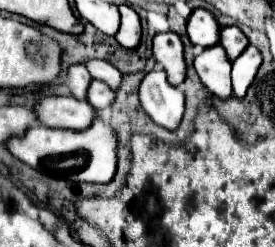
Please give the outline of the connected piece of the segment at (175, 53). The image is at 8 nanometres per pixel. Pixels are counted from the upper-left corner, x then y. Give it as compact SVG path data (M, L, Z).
M166 32L166 34L156 34L152 42L152 54L154 60L166 70L170 84L178 86L184 82L186 76L186 64L184 64L184 46L178 34Z

